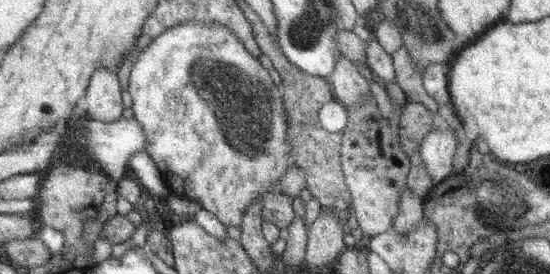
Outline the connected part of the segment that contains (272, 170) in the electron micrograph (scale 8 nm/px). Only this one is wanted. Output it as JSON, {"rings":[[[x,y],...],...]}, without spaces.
{"rings":[[[201,22],[184,23],[169,28],[168,31],[157,36],[141,52],[136,53],[128,86],[128,93],[132,98],[130,107],[133,110],[134,119],[139,121],[144,127],[144,132],[147,132],[146,153],[153,159],[159,172],[163,174],[166,187],[170,190],[171,195],[197,200],[202,208],[215,215],[226,227],[236,226],[240,228],[244,212],[248,210],[248,206],[260,196],[262,201],[264,195],[277,191],[279,179],[287,173],[287,169],[293,162],[290,157],[290,144],[288,143],[288,110],[285,108],[281,89],[273,83],[272,77],[263,67],[261,61],[253,56],[248,48],[245,48],[244,42],[233,33],[232,29],[221,26],[221,24],[201,24]]]}

